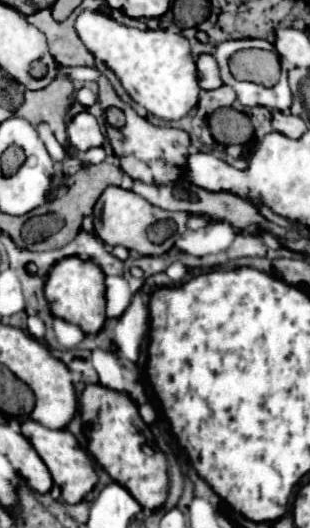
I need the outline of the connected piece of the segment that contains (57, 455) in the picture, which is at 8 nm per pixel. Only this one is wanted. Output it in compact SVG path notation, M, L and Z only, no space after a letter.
M27 419L27 421L21 423L21 433L35 447L35 451L39 453L39 457L47 465L53 481L61 487L61 499L65 503L83 501L83 497L95 487L97 475L95 475L95 469L93 469L93 463L91 463L89 455L79 447L77 439L67 429L53 431L53 429L47 429L47 427L43 427L41 423L37 423L33 419Z

